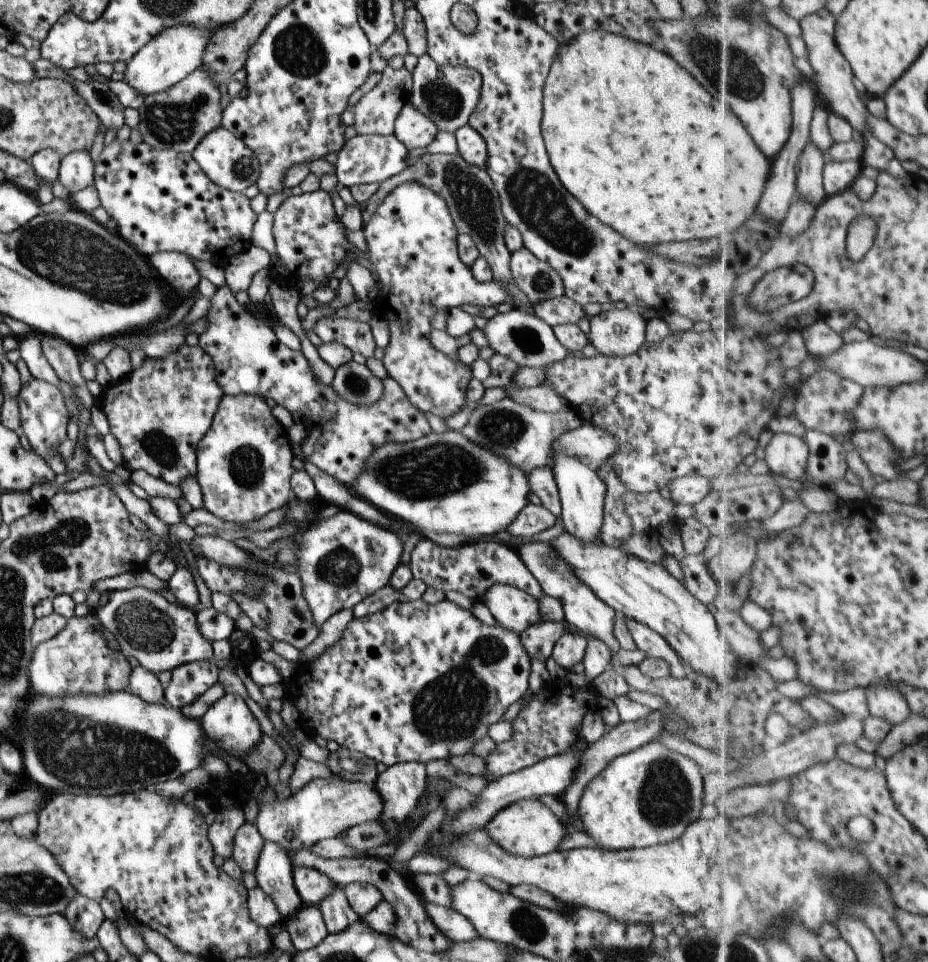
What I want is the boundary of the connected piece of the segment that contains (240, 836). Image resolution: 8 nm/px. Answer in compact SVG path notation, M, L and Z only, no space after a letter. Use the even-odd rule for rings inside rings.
M245 821L234 836L232 858L240 866L243 872L256 872L258 856L264 846L265 840L260 836L257 825Z

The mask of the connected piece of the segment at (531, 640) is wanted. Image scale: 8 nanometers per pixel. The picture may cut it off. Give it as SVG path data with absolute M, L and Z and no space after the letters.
M566 620L562 623L542 621L534 626L528 626L520 636L520 642L530 656L530 660L546 661L551 657L554 645L564 634L580 634L586 640L592 640L592 634L586 634L584 630L578 630Z

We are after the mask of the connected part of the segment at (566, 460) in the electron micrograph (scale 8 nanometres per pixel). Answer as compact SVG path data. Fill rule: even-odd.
M556 454L550 464L556 480L561 502L561 518L564 529L584 544L602 544L600 530L603 523L603 506L607 488L594 466L582 464L575 456Z

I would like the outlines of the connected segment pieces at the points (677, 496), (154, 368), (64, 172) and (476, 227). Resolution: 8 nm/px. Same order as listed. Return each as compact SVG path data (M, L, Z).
M696 475L676 478L668 483L671 500L683 510L698 504L708 492L712 491L710 479Z
M184 342L179 350L166 354L165 358L154 360L154 358L147 356L146 360L144 360L144 364L142 364L140 368L133 369L126 381L113 382L104 389L104 395L101 398L100 405L101 410L103 410L108 419L110 433L112 433L112 436L116 438L118 444L122 447L121 451L123 454L124 466L131 471L144 470L144 472L147 472L149 475L158 477L168 484L180 486L186 478L197 478L198 476L196 448L198 448L198 442L206 436L206 432L208 432L208 429L212 424L216 410L218 410L218 404L220 404L220 400L222 400L222 396L224 396L224 392L222 392L222 388L218 386L218 382L216 381L216 378L214 378L214 362L212 362L212 358L202 350L200 345L189 346Z
M72 152L60 160L57 181L69 193L77 193L93 184L95 164L89 152Z
M457 152L451 155L426 154L414 166L407 165L400 174L381 182L372 198L364 203L360 203L363 226L366 226L372 214L374 214L375 208L382 204L384 197L393 188L404 184L404 182L424 184L426 188L430 188L430 190L439 194L446 202L450 216L459 234L468 234L475 240L479 256L486 258L486 262L488 262L488 266L492 270L492 280L502 282L506 286L506 290L508 290L508 294L512 298L511 306L519 309L530 304L528 296L512 280L509 264L511 252L506 248L504 238L507 223L501 211L500 196L498 196L498 191L485 168L478 168L478 166L468 164Z

